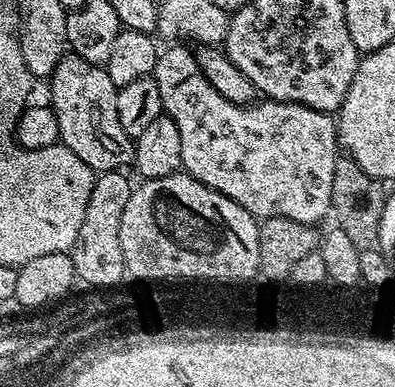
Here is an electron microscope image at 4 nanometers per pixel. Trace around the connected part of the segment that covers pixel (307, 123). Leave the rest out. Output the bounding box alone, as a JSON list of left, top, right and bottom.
[162,46,340,226]

